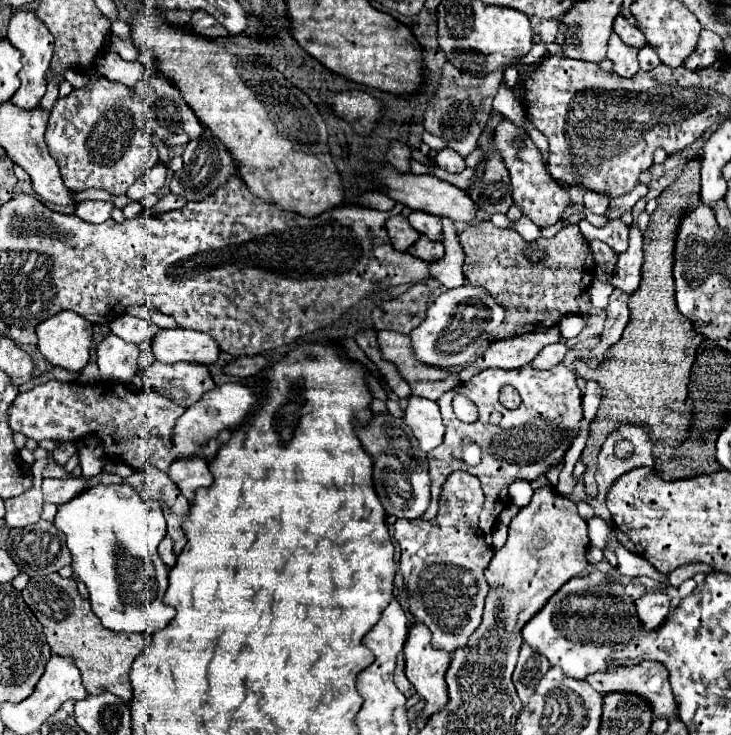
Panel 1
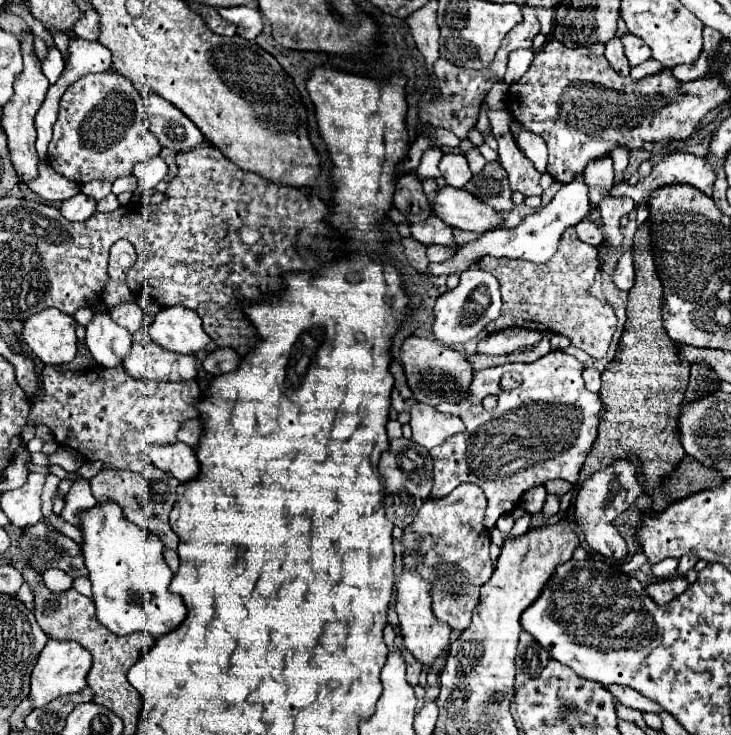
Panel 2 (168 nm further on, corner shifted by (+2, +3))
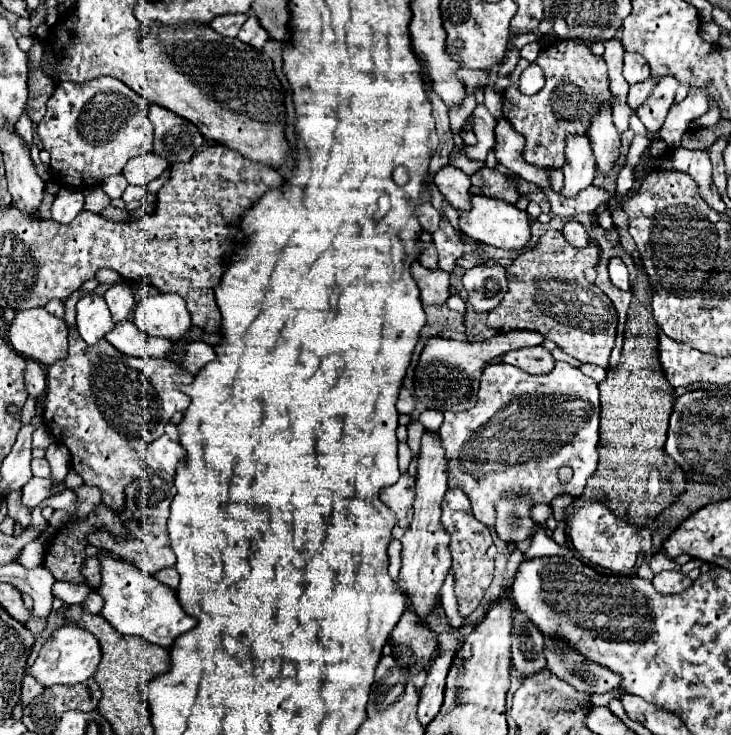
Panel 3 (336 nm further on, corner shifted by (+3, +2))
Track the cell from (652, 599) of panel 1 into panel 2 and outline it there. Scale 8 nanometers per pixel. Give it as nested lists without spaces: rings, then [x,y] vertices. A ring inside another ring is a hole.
[[[672,575],[672,577],[664,579],[664,581],[656,581],[656,583],[646,585],[646,591],[648,591],[648,595],[650,595],[656,603],[666,605],[666,603],[670,603],[674,597],[678,597],[680,593],[684,593],[686,587],[688,587],[686,575]]]

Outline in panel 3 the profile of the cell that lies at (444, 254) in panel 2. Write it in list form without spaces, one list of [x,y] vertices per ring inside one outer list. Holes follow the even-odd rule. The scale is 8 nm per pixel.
[[[441,216],[439,228],[433,232],[433,242],[439,252],[439,268],[451,272],[455,268],[457,258],[463,256],[463,242],[455,228],[449,224],[447,216]]]

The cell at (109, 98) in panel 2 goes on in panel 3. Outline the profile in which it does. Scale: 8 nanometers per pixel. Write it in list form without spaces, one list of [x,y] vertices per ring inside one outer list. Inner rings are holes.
[[[113,76],[95,78],[83,84],[61,82],[57,84],[53,96],[47,102],[47,114],[37,124],[37,136],[41,148],[51,154],[51,174],[59,186],[65,188],[85,188],[99,186],[105,178],[121,174],[127,160],[153,152],[153,126],[147,114],[147,100],[131,90],[127,84]]]

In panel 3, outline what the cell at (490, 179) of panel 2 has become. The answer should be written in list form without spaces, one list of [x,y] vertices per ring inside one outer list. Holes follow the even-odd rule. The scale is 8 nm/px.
[[[481,168],[471,176],[471,194],[481,194],[497,200],[505,200],[509,204],[515,204],[519,198],[519,192],[513,192],[509,184],[505,184],[505,176],[499,170],[493,168]]]

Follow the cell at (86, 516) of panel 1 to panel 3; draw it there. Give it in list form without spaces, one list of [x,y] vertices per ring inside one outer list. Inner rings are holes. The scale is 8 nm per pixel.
[[[99,554],[97,560],[101,562],[101,586],[97,588],[97,594],[105,600],[101,616],[121,634],[137,634],[153,644],[171,648],[177,636],[189,632],[197,624],[197,620],[181,608],[177,590],[159,582],[155,576],[145,574],[135,562],[109,554]]]

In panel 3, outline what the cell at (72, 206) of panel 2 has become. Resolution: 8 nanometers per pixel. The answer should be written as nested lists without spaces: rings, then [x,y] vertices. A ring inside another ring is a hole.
[[[61,188],[51,208],[53,220],[61,224],[73,222],[83,212],[83,204],[85,204],[85,196],[79,188]]]

